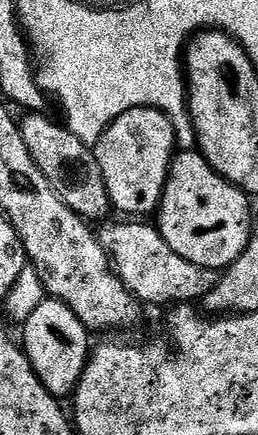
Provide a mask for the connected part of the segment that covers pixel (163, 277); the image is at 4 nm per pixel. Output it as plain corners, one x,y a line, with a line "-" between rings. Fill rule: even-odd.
154,223
111,224
98,229
99,245
107,254
110,267
120,282
144,305
167,304
178,306
184,302
199,302
213,290
220,273
213,268
202,268
169,250
169,242
159,233

